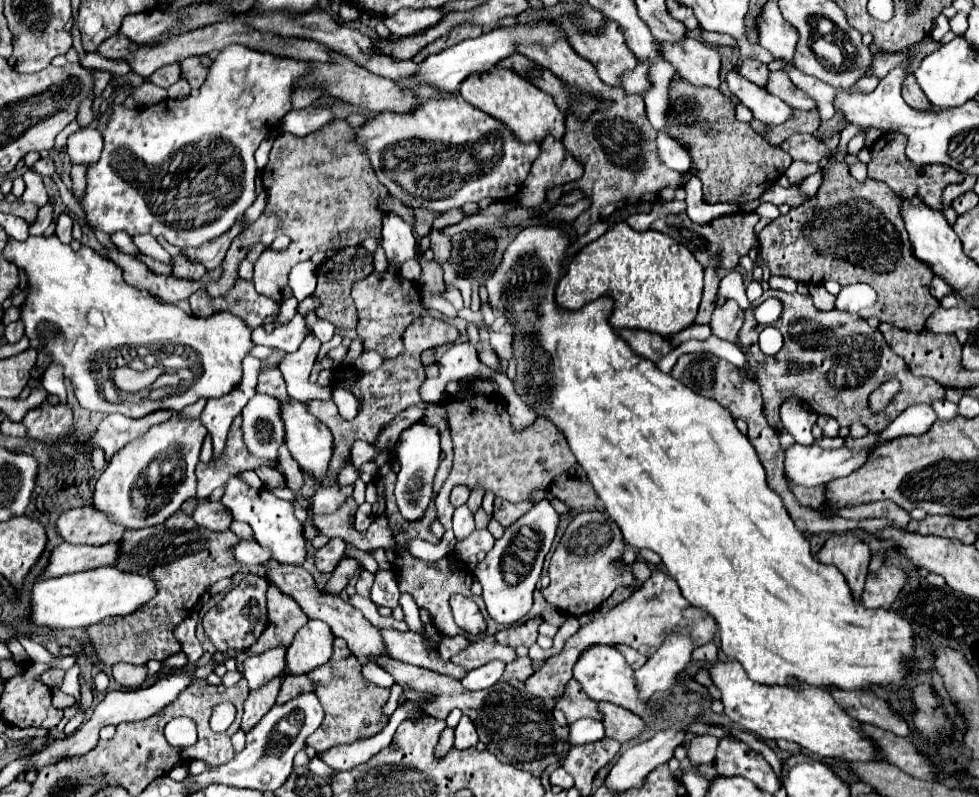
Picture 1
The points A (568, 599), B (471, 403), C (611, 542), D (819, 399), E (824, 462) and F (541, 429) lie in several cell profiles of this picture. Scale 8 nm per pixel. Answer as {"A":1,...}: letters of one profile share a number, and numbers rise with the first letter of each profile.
{"A":1,"B":2,"C":1,"D":3,"E":4,"F":2}

